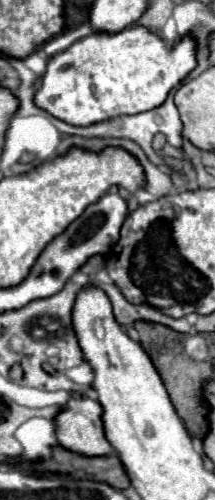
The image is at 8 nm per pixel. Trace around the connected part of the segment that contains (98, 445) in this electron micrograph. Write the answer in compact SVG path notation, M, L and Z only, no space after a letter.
M85 396L69 398L55 420L59 446L79 456L109 456L113 448L101 432L101 404Z

